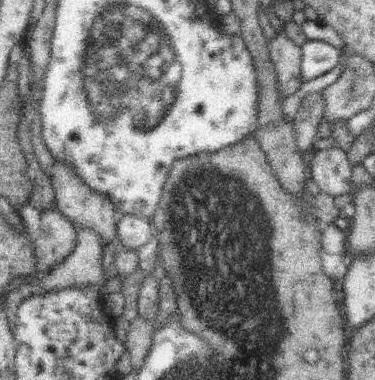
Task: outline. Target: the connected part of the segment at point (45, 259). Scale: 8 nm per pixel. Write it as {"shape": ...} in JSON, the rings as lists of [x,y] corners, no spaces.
{"shape":[[[59,209],[43,210],[40,215],[40,236],[34,241],[36,263],[47,267],[50,271],[59,265],[72,251],[76,244],[76,226],[59,212]]]}

